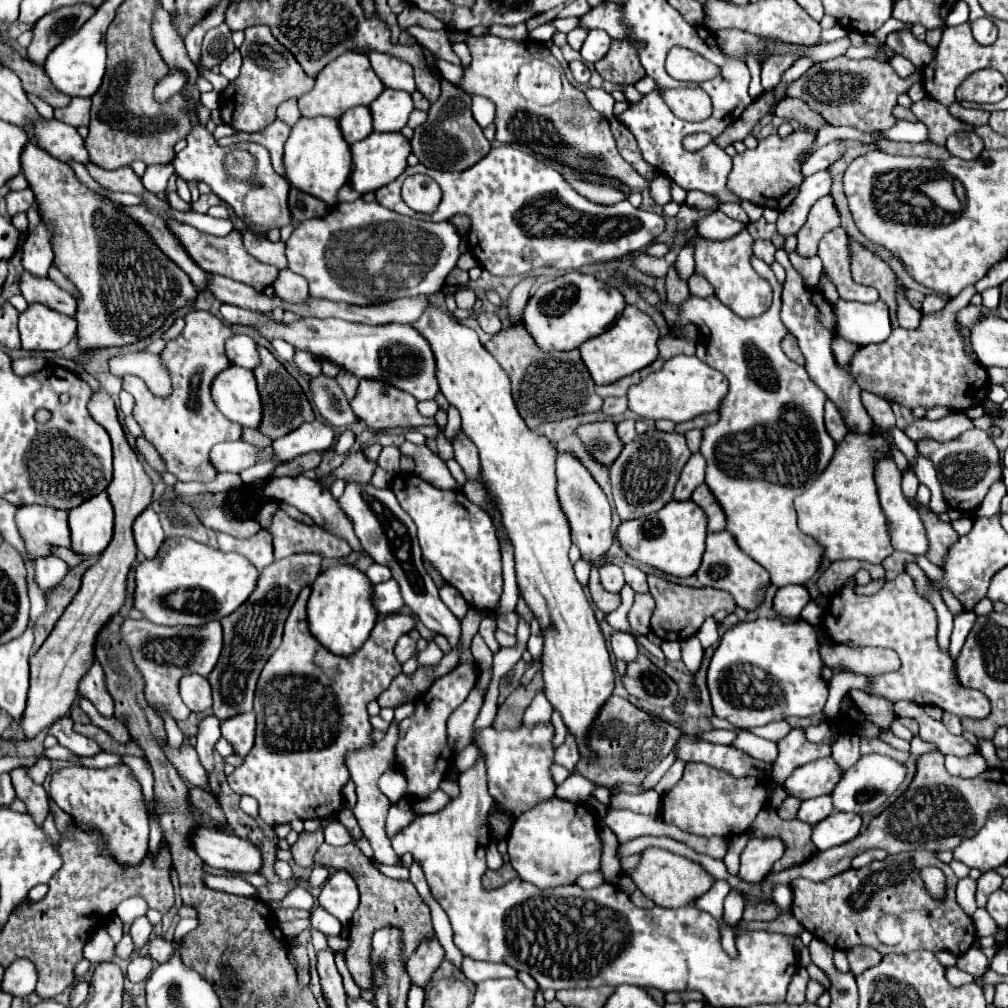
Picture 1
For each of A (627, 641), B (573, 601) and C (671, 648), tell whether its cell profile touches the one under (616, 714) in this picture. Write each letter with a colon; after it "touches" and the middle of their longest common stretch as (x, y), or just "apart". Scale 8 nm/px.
A: apart
B: touches (591, 726)
C: apart

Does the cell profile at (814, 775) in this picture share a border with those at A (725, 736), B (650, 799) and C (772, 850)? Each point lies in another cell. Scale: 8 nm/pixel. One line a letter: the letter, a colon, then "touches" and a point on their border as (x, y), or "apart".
A: apart
B: apart
C: apart

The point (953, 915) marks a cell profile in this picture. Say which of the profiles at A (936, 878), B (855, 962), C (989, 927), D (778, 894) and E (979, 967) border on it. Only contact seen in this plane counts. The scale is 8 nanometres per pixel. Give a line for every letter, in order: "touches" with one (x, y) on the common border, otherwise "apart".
A: touches (924, 884)
B: touches (867, 946)
C: touches (974, 926)
D: touches (792, 897)
E: touches (965, 951)

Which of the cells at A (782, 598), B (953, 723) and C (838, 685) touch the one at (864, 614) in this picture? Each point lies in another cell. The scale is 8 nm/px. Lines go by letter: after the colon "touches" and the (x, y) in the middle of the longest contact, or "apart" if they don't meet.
A: apart
B: touches (952, 714)
C: touches (869, 684)

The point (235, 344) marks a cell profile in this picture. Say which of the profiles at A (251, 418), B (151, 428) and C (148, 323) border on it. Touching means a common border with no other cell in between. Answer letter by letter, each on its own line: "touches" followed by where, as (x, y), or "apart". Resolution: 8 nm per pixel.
A: touches (242, 366)
B: touches (224, 349)
C: apart

